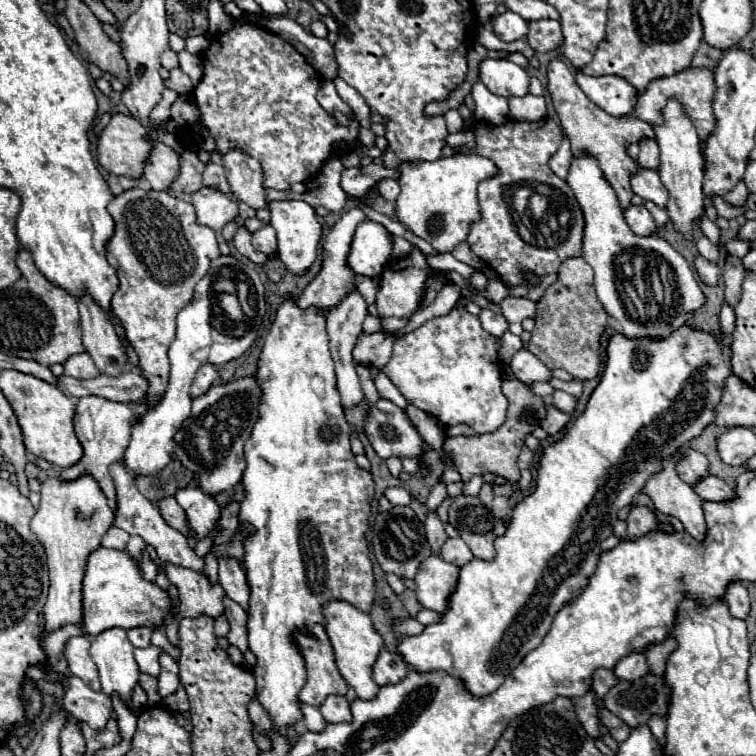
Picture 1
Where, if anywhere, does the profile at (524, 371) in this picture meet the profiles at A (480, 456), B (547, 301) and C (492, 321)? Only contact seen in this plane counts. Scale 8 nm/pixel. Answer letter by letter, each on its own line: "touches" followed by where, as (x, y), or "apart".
A: touches (521, 380)
B: touches (539, 360)
C: apart

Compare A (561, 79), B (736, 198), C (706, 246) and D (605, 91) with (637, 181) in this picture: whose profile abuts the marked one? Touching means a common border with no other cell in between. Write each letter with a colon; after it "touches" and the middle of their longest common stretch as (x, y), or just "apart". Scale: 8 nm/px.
A: touches (629, 180)
B: apart
C: apart
D: apart

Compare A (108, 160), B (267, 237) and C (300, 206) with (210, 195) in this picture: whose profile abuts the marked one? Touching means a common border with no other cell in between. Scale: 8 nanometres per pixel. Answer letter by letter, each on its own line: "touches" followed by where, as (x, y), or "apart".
A: apart
B: apart
C: apart

